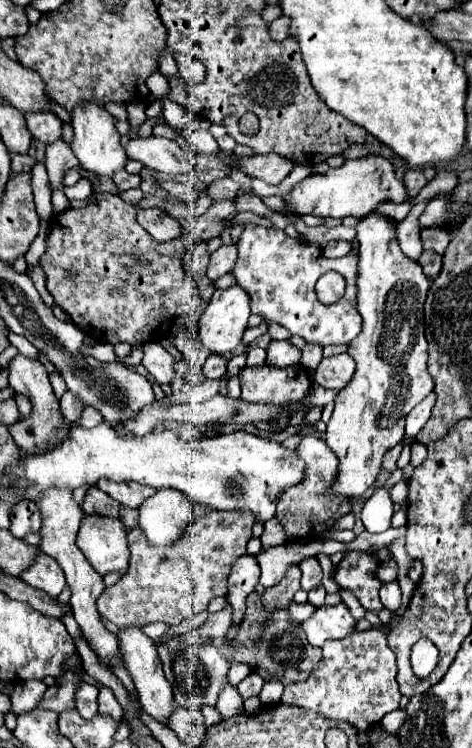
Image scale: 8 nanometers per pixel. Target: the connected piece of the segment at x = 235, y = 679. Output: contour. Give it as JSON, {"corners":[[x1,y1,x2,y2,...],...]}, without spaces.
{"corners":[[232,663,230,665,230,673,228,673,228,679,230,679,230,685,238,685,244,677,248,677,252,673,252,669,248,665,242,665,242,663]]}

